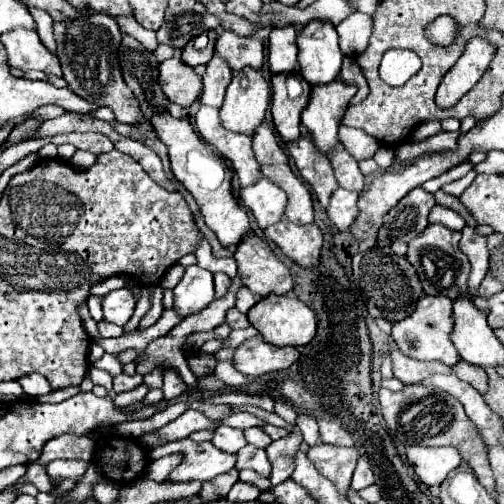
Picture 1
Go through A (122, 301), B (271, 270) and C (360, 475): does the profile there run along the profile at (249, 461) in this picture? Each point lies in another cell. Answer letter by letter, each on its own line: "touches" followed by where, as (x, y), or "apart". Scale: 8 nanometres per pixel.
A: apart
B: apart
C: apart

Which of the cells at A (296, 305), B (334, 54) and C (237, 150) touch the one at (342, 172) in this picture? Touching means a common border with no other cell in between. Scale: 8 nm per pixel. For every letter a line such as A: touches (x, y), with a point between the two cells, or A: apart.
A: apart
B: apart
C: apart

